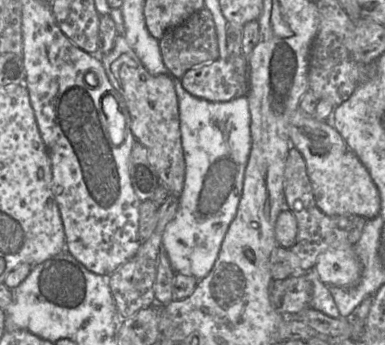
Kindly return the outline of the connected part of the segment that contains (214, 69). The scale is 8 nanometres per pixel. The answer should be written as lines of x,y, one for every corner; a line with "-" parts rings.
218,58
188,70
181,78
191,95
210,102
227,102
247,96
249,91
248,58

